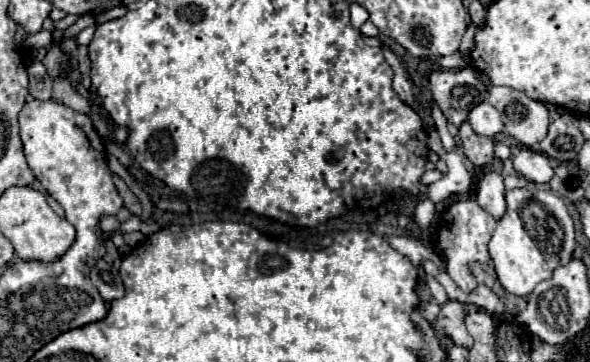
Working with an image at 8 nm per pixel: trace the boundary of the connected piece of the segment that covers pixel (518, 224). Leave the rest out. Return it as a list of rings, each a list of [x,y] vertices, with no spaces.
[[[510,189],[506,191],[506,213],[498,219],[498,225],[488,243],[498,281],[512,295],[530,295],[532,289],[548,279],[552,271],[566,265],[574,251],[574,229],[572,217],[568,215],[566,203],[548,189]]]

